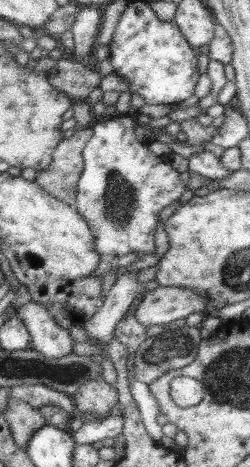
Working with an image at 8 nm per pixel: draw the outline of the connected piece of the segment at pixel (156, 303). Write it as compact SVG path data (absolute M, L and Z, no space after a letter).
M159 286L148 291L135 310L135 318L147 329L187 318L190 313L205 313L203 295L177 286Z

